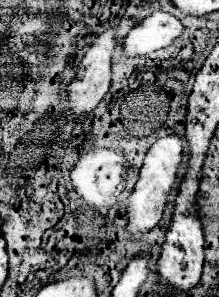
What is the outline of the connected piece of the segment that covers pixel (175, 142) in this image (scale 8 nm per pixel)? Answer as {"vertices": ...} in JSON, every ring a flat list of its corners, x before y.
{"vertices":[[177,133,161,137,147,151,145,163,141,167,137,185,133,189,133,195,129,197,129,207,127,207,127,217,129,217,127,229,129,229,131,237,135,237,137,233,143,233,143,231,149,231,159,223,159,219,163,215,163,209,165,209,165,203,167,203,167,195,173,189,175,179,177,179,181,153,183,153,183,139]]}

